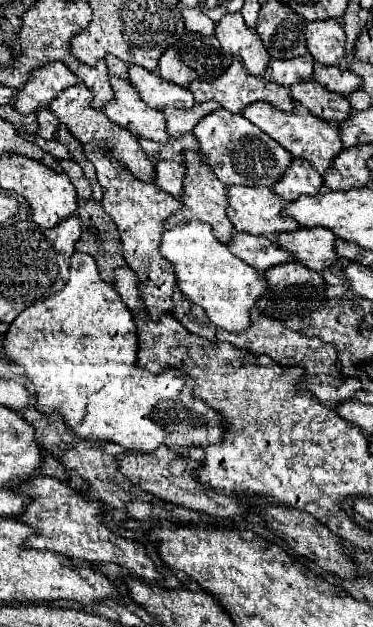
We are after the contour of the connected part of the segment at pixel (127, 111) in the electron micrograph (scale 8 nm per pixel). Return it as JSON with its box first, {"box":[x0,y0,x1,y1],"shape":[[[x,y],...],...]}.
{"box":[102,77,170,143],"shape":[[[110,77],[110,85],[114,91],[114,99],[106,103],[106,109],[102,111],[116,125],[128,129],[136,137],[144,137],[144,139],[152,139],[160,143],[166,143],[170,139],[166,133],[164,115],[148,107],[128,81],[120,77]]]}

